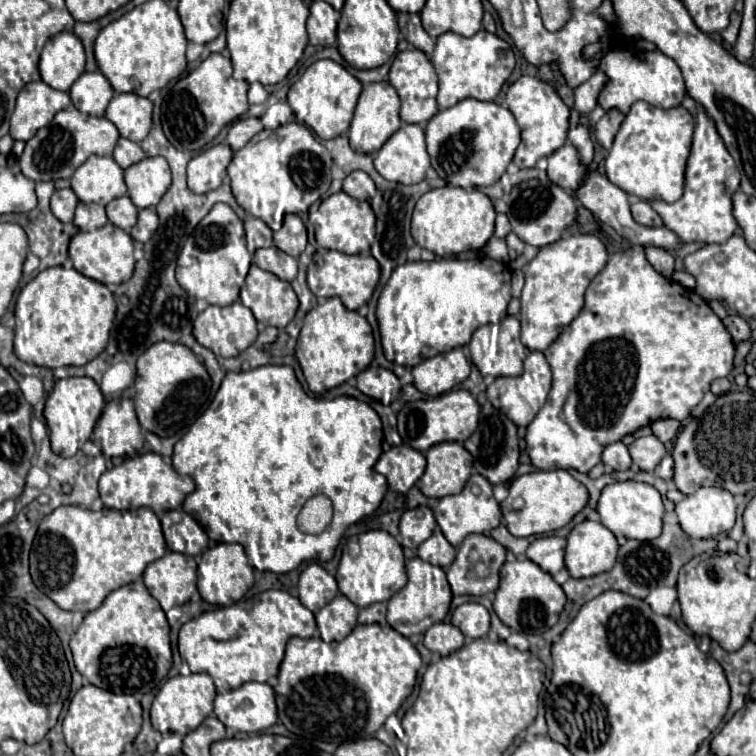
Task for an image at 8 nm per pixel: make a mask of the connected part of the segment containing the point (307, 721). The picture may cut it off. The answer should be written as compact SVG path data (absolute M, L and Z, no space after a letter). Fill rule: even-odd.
M379 623L357 625L339 643L325 643L319 637L311 639L293 637L287 643L285 659L281 663L275 685L279 721L293 735L309 741L313 747L333 753L341 743L373 737L385 723L385 719L393 715L403 705L403 701L413 693L419 667L421 667L419 651L407 637L403 637L389 625Z

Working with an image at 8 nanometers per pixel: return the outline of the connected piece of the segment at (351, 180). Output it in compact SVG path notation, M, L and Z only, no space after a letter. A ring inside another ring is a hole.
M353 171L343 179L343 191L353 199L369 201L375 195L375 183L369 175L365 175L365 171Z

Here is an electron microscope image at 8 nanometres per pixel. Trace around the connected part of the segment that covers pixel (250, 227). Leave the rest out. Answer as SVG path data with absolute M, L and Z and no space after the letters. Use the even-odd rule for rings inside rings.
M249 217L245 221L245 231L247 231L249 253L255 253L261 247L271 247L273 245L273 231L267 227L265 221L261 221L257 217Z

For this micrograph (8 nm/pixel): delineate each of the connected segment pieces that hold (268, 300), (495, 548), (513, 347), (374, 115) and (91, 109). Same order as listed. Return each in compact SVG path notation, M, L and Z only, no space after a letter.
M255 263L240 290L240 300L255 315L261 325L283 329L299 307L299 299L287 281L277 279L273 273L259 269Z
M467 535L459 545L457 559L447 569L447 581L451 585L453 595L487 595L497 589L499 569L505 563L505 547L487 535Z
M505 317L501 321L501 337L497 325L485 325L473 333L469 343L471 361L481 375L515 377L523 373L527 349L519 341L519 319Z
M387 81L365 85L363 93L359 97L353 121L351 121L351 129L349 129L351 147L357 153L375 153L375 151L379 151L383 147L383 143L401 127L399 105L401 105L399 95L393 89L393 85L389 85Z
M99 71L83 73L69 91L73 105L87 115L101 117L105 115L105 109L113 97L113 87L107 81L107 77Z

